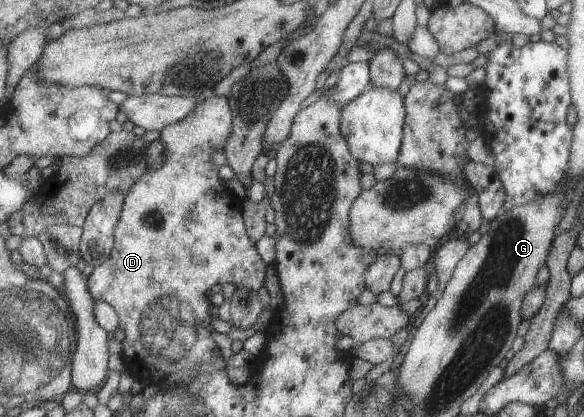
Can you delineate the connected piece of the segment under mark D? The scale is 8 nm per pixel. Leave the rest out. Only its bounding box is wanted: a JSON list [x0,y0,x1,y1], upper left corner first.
[89,96,268,361]

